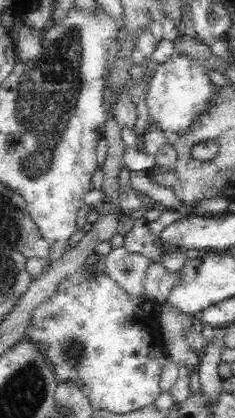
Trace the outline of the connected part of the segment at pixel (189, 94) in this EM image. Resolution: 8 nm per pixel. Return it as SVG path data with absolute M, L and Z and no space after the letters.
M174 54L172 58L170 58L170 59L168 59L168 61L166 61L166 63L158 64L156 67L155 74L147 82L147 90L148 91L145 93L146 104L148 107L148 115L149 115L149 118L152 119L152 121L153 121L153 124L152 124L153 128L157 125L157 127L159 127L162 131L168 130L168 131L172 131L172 132L181 132L182 130L184 130L186 127L188 127L189 123L204 108L207 107L209 97L211 96L212 91L213 91L212 85L214 85L214 83L212 83L212 80L209 78L206 67L204 65L201 65L201 63L199 63L199 61L197 61L197 60L192 60L192 59L186 58L184 56Z

